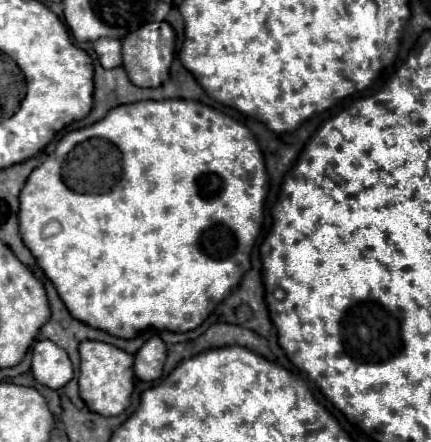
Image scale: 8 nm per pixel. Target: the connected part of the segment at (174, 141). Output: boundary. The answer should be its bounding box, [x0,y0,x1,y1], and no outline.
[19,99,269,339]

